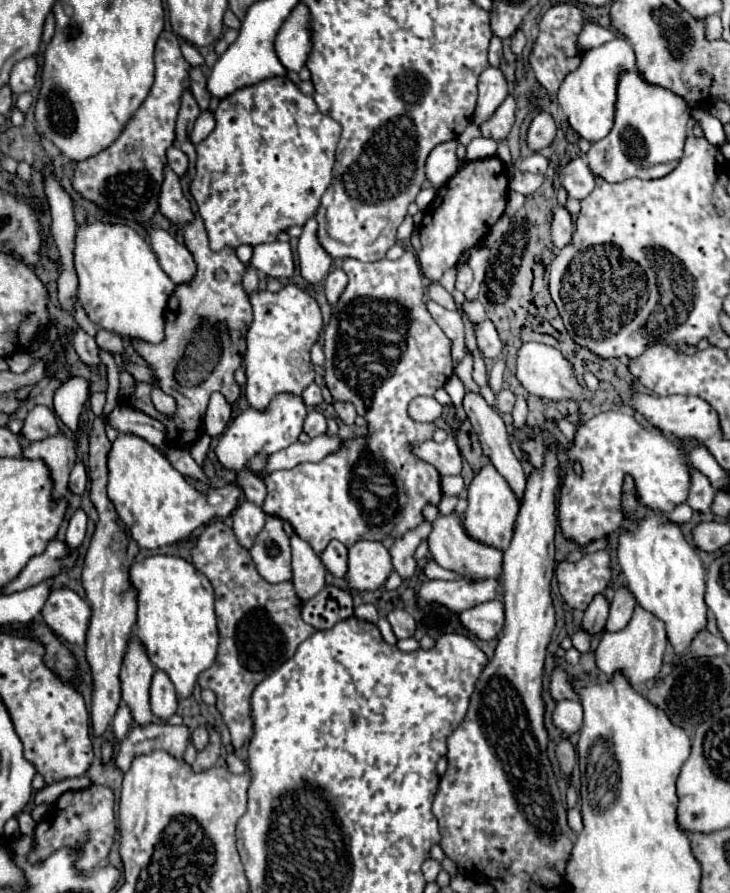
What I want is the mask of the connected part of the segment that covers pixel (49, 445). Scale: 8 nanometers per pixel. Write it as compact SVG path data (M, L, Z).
M58 432L38 442L22 440L22 456L42 458L50 468L54 480L54 496L60 498L68 492L68 476L76 464L76 444L70 436Z

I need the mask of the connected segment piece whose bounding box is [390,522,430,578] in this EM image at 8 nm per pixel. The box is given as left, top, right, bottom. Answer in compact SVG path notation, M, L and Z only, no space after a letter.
M422 522L420 526L404 532L400 538L394 540L390 554L392 554L392 562L394 562L394 570L402 576L402 578L410 578L416 570L416 558L414 552L420 546L422 540L426 540L430 534L430 524Z

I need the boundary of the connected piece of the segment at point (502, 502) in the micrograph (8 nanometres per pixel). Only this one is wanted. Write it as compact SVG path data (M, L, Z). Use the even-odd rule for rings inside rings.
M486 464L468 486L468 510L464 514L464 526L474 534L474 538L482 538L482 542L490 542L490 546L498 546L498 550L506 550L512 538L514 518L518 516L518 498L508 486L506 478L498 474L492 464Z

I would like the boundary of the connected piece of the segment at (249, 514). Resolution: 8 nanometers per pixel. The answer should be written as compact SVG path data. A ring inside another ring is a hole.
M244 500L238 504L238 508L234 510L234 534L238 538L238 542L244 548L250 548L254 544L256 534L262 530L266 522L266 514L262 512L260 506Z

